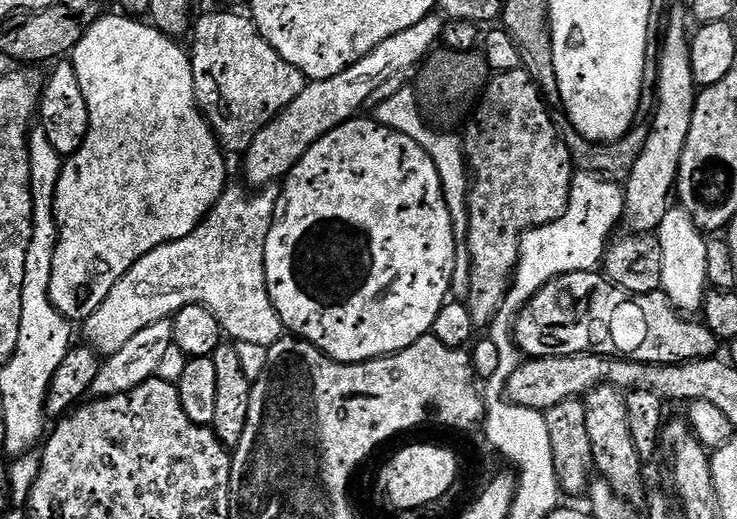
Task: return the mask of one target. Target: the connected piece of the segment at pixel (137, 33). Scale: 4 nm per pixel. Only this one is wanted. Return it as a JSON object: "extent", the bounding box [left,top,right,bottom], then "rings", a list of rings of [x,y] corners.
{"extent":[50,14,229,322],"rings":[[[127,14],[115,15],[101,15],[100,19],[94,22],[94,26],[86,30],[86,34],[70,54],[70,62],[78,74],[78,86],[82,86],[82,98],[86,98],[88,107],[88,137],[76,153],[63,161],[64,169],[56,180],[56,201],[51,201],[50,204],[56,214],[58,237],[54,250],[54,266],[50,274],[50,298],[56,309],[69,322],[82,322],[87,316],[94,314],[94,310],[102,306],[106,294],[110,294],[110,290],[114,290],[116,283],[128,273],[130,266],[134,266],[134,262],[150,254],[150,250],[186,238],[186,234],[195,230],[203,222],[204,217],[216,207],[218,198],[229,183],[228,168],[224,165],[225,153],[221,149],[220,141],[216,139],[216,133],[204,119],[204,113],[200,111],[200,106],[196,102],[191,55],[185,49],[183,52],[173,37],[159,32],[151,23]]]}

